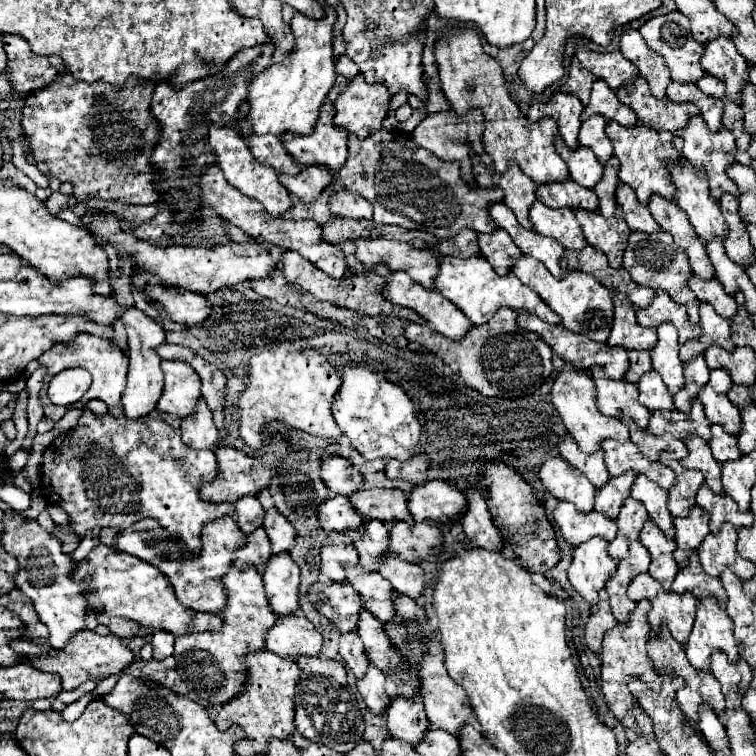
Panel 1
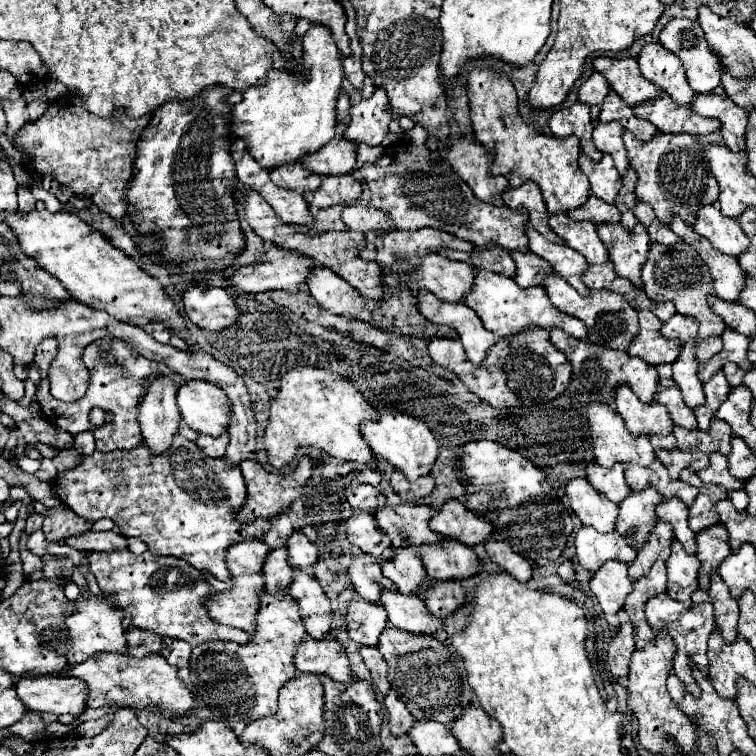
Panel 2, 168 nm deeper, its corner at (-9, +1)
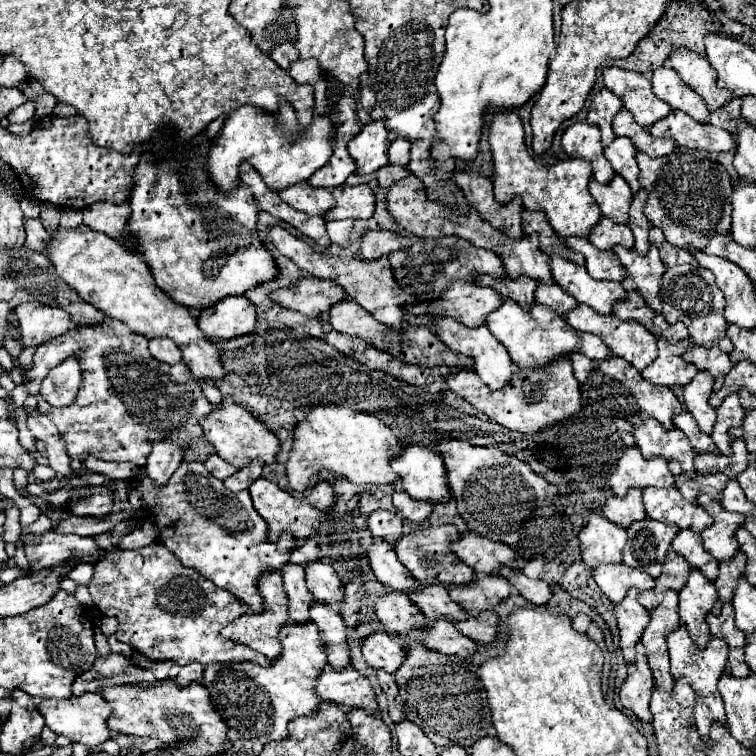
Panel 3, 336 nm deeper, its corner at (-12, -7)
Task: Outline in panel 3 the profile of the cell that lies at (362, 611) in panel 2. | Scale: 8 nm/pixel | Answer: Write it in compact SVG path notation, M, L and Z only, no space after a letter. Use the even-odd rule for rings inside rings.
M374 632L362 642L362 654L374 670L386 670L388 674L394 674L408 652L402 638L388 636L386 632Z

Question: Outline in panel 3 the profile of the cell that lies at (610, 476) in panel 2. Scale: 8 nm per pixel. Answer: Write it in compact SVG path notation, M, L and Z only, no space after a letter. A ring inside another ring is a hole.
M632 488L628 492L628 496L624 496L624 498L612 496L612 498L608 498L602 512L610 522L620 524L622 528L628 528L628 524L646 518L644 504L642 504L642 492Z

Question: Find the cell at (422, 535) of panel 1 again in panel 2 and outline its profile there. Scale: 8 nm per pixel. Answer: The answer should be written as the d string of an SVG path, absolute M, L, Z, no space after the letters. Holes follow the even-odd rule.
M441 538L435 544L421 544L417 548L433 580L461 580L479 572L479 560L473 548L455 538Z

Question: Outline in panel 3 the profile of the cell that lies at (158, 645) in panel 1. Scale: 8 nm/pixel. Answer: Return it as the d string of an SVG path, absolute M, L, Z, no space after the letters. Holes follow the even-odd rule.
M190 662L188 666L180 668L180 676L176 678L176 686L186 688L186 684L202 682L202 676L204 676L204 666L200 662Z

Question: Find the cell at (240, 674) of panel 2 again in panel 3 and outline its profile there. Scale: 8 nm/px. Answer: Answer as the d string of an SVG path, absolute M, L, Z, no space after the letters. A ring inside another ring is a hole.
M286 624L278 638L282 642L282 656L268 668L252 662L206 666L202 684L208 688L218 714L230 726L230 744L234 744L236 752L248 752L252 742L264 746L272 740L286 740L292 718L318 712L316 676L328 666L328 658L324 656L324 642L316 624Z

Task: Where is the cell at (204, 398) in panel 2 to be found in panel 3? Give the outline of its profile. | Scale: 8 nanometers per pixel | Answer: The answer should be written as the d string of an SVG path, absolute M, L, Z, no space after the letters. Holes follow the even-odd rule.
M220 404L220 408L214 408L214 412L204 418L202 422L206 440L216 448L216 454L220 454L226 462L230 462L236 468L246 468L252 460L262 460L262 464L274 464L276 454L280 452L280 440L276 434L266 428L262 422L258 422L246 408L236 404Z

